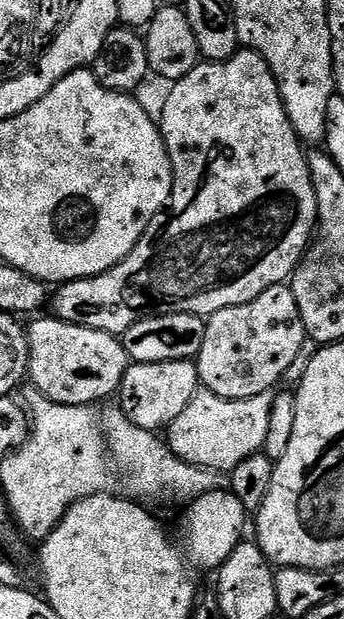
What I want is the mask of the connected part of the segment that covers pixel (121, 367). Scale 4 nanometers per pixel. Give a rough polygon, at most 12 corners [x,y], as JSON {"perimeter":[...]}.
{"perimeter":[[48,318],[26,329],[34,391],[98,405],[125,378],[118,335]]}

